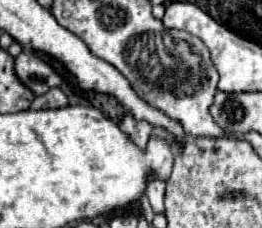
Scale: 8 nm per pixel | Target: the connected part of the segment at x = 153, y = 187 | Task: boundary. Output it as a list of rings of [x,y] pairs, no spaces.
[[[148,180],[146,196],[154,212],[164,212],[164,180]]]

